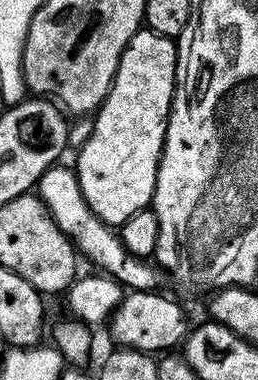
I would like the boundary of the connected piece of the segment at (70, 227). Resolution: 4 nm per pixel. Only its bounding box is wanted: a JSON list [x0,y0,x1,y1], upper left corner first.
[36,167,159,291]

